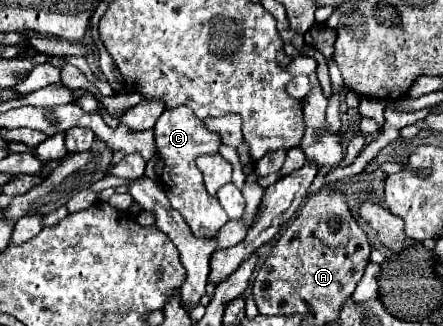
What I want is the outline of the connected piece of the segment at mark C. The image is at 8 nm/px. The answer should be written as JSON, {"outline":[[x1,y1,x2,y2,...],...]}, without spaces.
{"outline":[[176,107,160,115,160,119,154,125,154,139,156,153,164,161,164,169,158,181,162,183,170,205,184,217,184,221,188,221,196,237,214,237,216,231,228,221,228,215,224,213,216,197,210,197,206,193,202,173,196,167,196,159,200,155,216,155,222,147,220,135,208,131,200,119,192,117,192,111,188,107]]}

